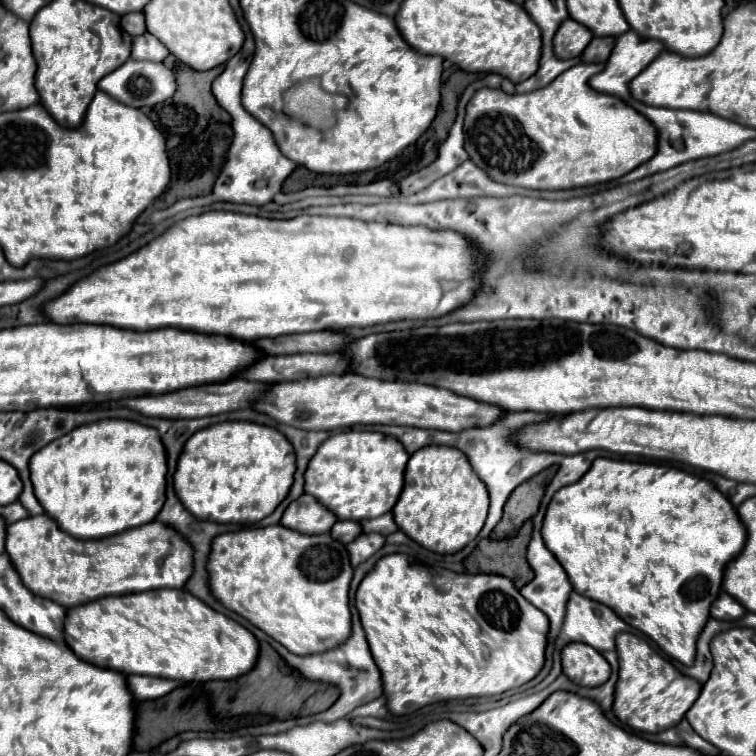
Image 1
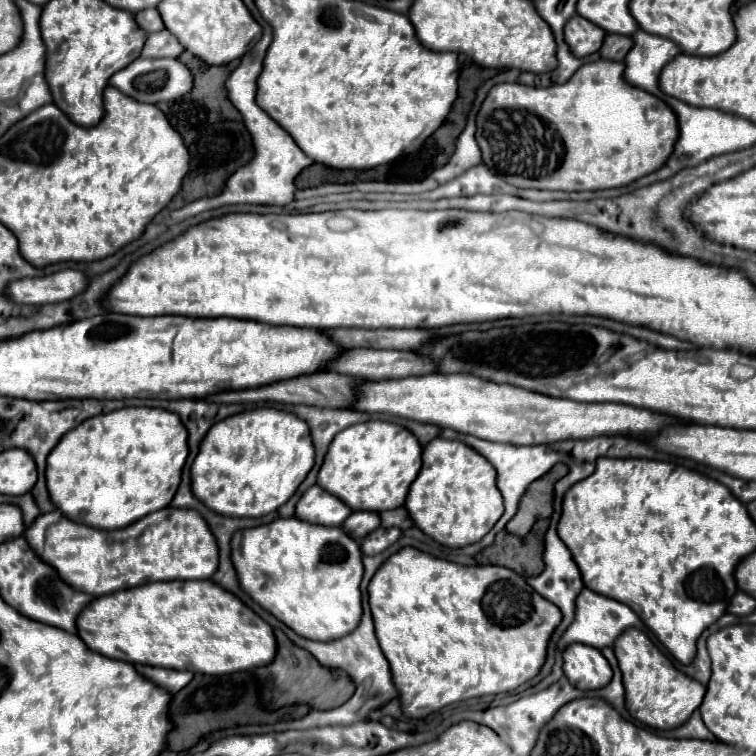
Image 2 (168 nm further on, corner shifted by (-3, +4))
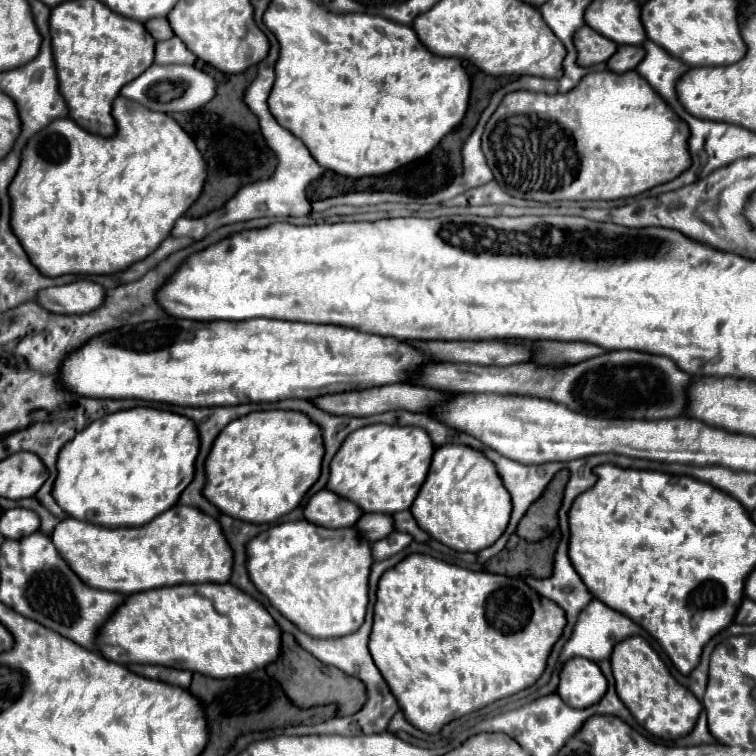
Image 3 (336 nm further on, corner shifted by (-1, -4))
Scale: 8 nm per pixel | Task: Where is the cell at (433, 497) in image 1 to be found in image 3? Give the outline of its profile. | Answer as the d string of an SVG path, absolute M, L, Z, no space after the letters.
M446 443L436 447L428 477L420 487L410 511L420 529L424 529L436 541L454 551L478 553L504 533L510 519L512 501L494 463L486 459L484 453L466 445Z

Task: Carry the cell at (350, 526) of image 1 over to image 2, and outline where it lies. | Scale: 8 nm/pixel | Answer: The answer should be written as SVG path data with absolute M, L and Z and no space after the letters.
M354 511L346 521L344 521L344 531L356 539L362 541L366 533L372 533L380 525L380 515L378 513L364 513L364 511Z

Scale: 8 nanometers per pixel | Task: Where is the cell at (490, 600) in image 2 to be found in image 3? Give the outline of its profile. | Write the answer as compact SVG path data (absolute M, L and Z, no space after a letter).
M412 553L406 559L402 559L398 565L394 565L392 569L384 571L384 575L378 581L378 591L376 591L376 605L374 605L374 627L370 633L370 641L368 641L368 649L374 657L376 667L380 669L382 677L386 679L390 691L394 693L400 709L406 715L406 721L412 723L416 729L424 731L424 733L438 733L442 729L442 725L446 725L452 719L458 719L466 713L472 713L476 709L482 709L498 699L504 699L508 695L514 695L530 685L534 685L540 675L546 669L546 661L548 655L554 647L554 643L560 639L562 629L566 625L566 617L564 611L560 607L556 607L552 601L540 597L534 589L530 589L522 579L512 579L512 577L502 577L502 575L494 575L494 573L476 573L470 569L462 569L444 561L438 561L430 555L422 555L422 553Z

